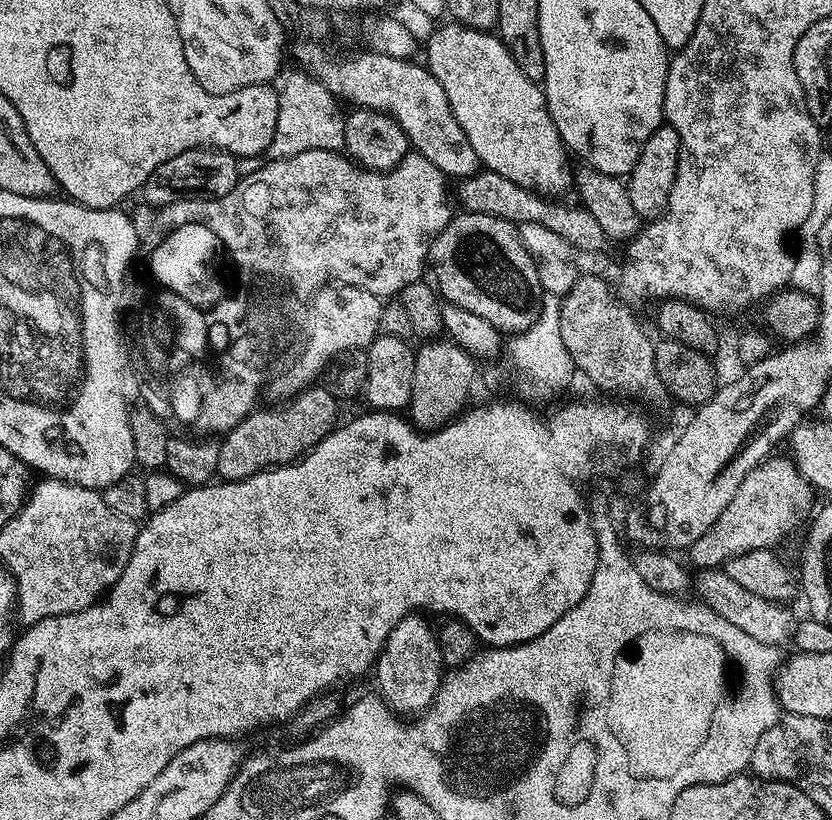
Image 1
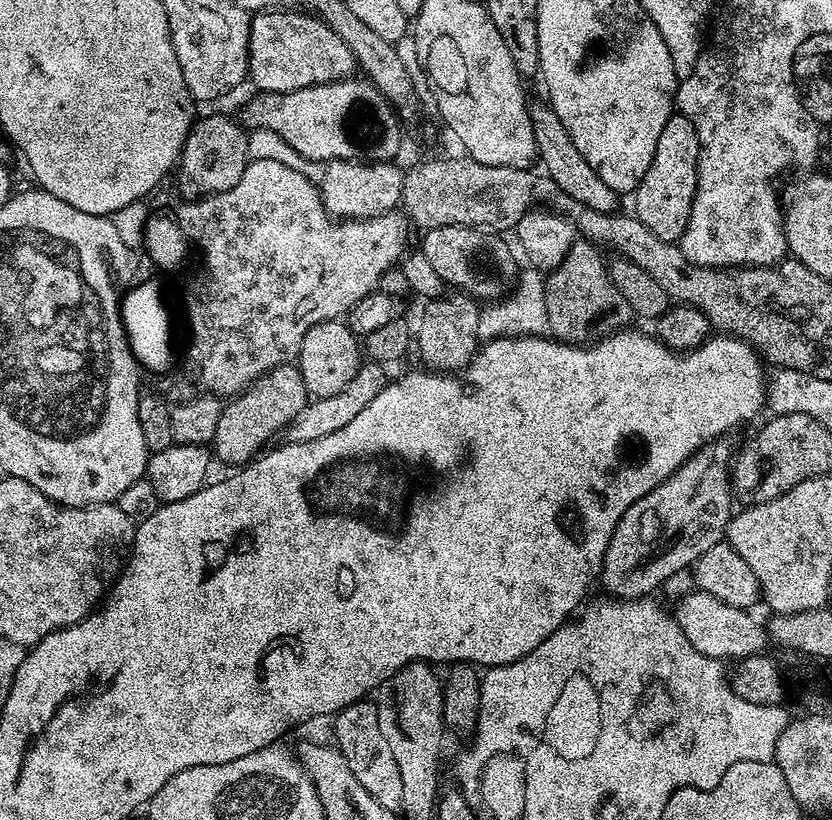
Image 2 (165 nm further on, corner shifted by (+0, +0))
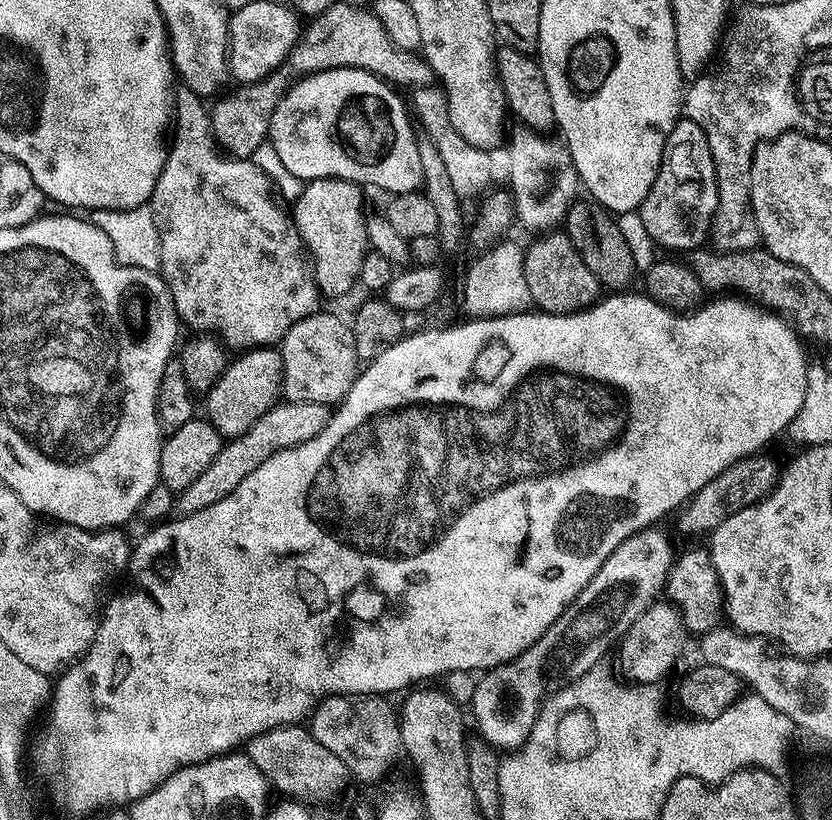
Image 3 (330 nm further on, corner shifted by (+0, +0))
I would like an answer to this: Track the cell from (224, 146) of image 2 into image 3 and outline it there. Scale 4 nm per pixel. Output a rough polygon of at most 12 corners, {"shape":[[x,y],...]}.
{"shape":[[333,2],[286,64],[211,105],[227,155],[250,158],[300,74],[361,68],[400,90],[434,80],[373,9]]}

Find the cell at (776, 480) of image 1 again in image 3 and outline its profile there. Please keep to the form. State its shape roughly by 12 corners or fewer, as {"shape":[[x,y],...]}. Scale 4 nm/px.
{"shape":[[656,601],[616,650],[619,675],[653,686],[682,654],[688,631]]}

